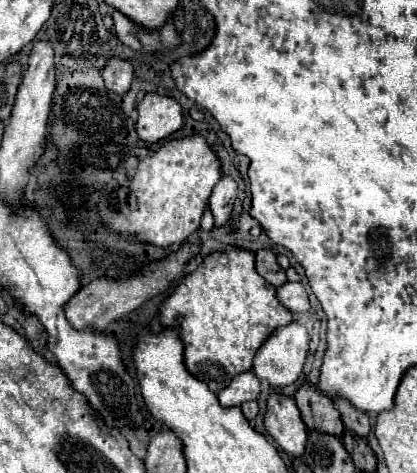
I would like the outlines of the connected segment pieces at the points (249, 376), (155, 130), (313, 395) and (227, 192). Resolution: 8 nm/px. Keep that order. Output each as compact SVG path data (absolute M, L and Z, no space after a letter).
M252 370L238 374L230 386L226 386L220 394L218 400L222 406L240 406L248 400L256 400L260 394L260 380Z
M146 94L138 104L136 132L144 142L158 142L168 138L182 128L182 122L182 106L170 96Z
M302 384L298 386L294 400L302 412L302 420L310 430L322 430L330 432L334 436L342 436L344 424L338 416L338 410L334 408L334 402L330 396L318 390L314 384Z
M222 176L218 180L218 184L214 186L214 192L210 196L210 210L214 214L214 222L216 226L222 226L228 222L228 216L232 212L232 204L234 204L234 198L238 194L238 186L236 182L230 178L230 176Z

